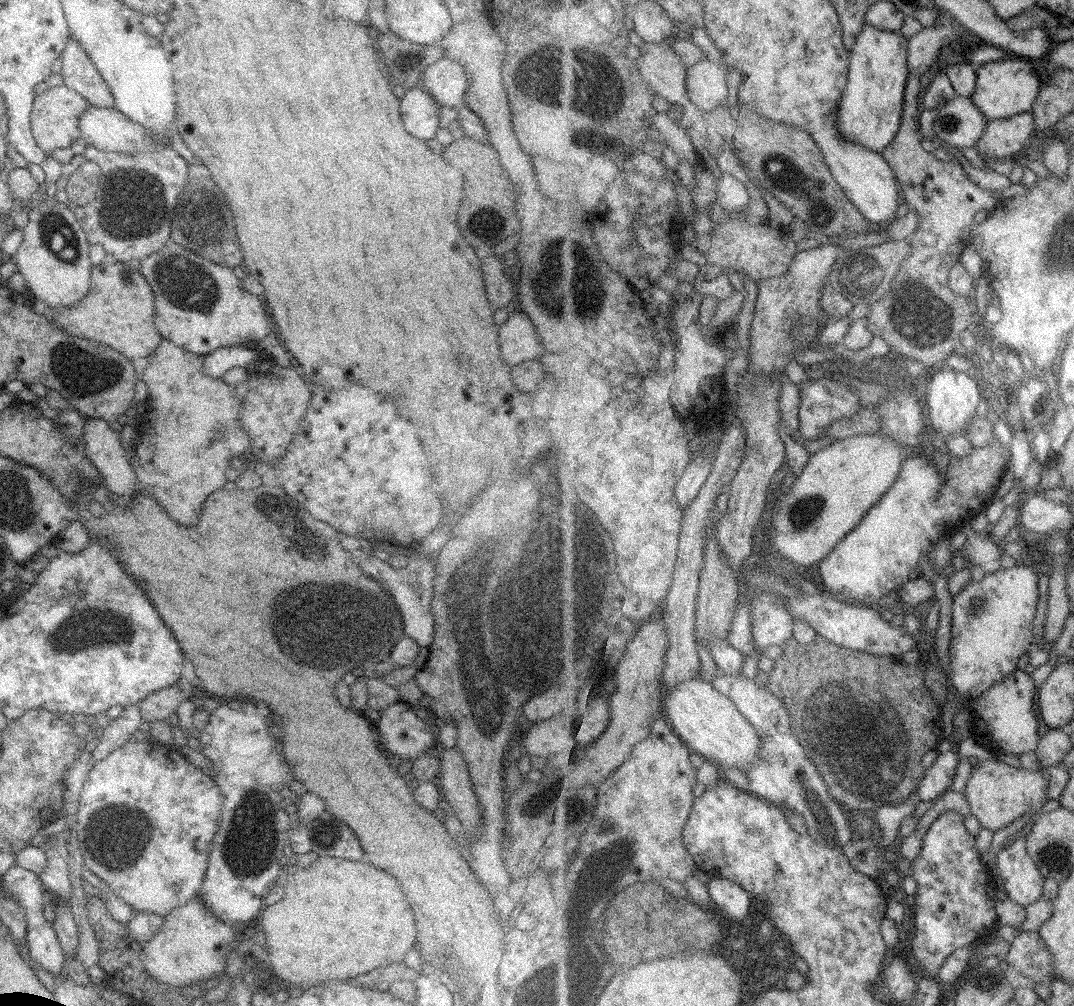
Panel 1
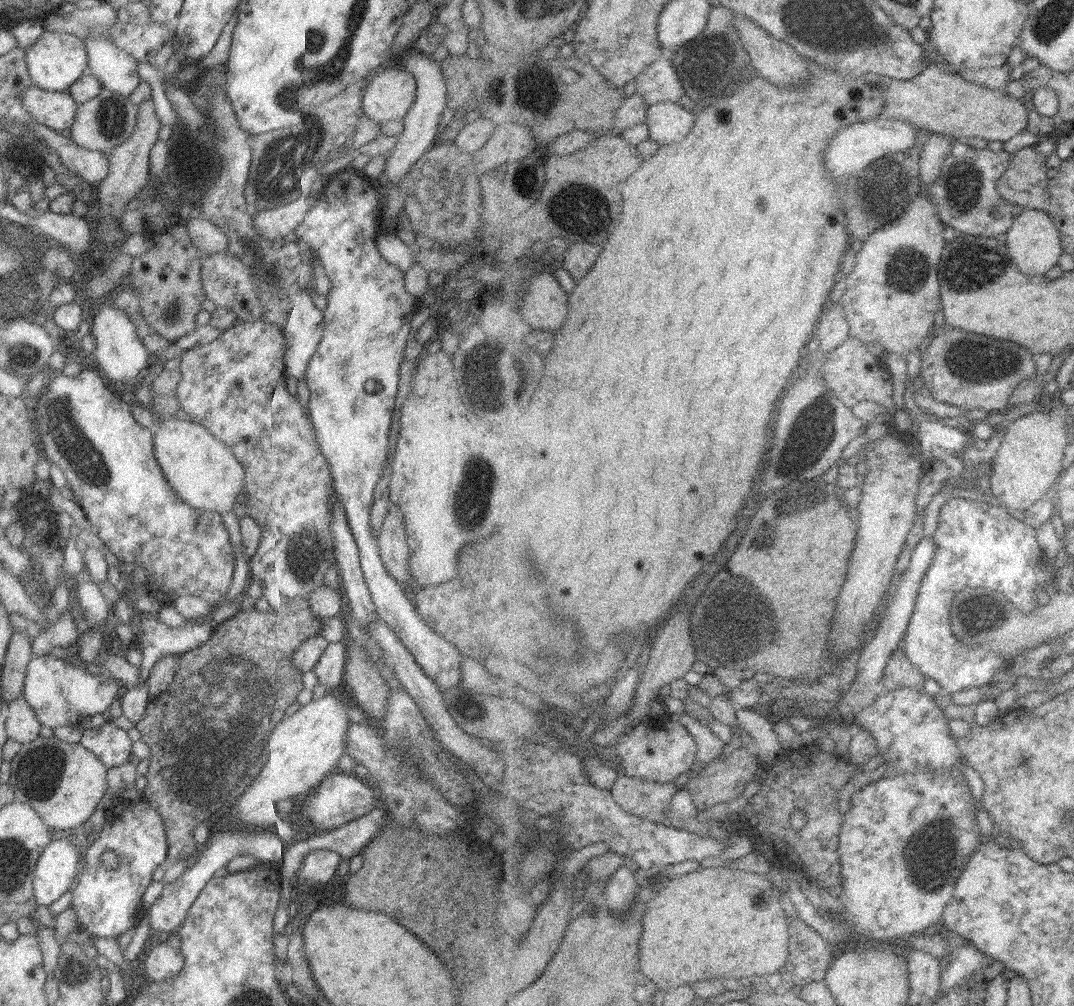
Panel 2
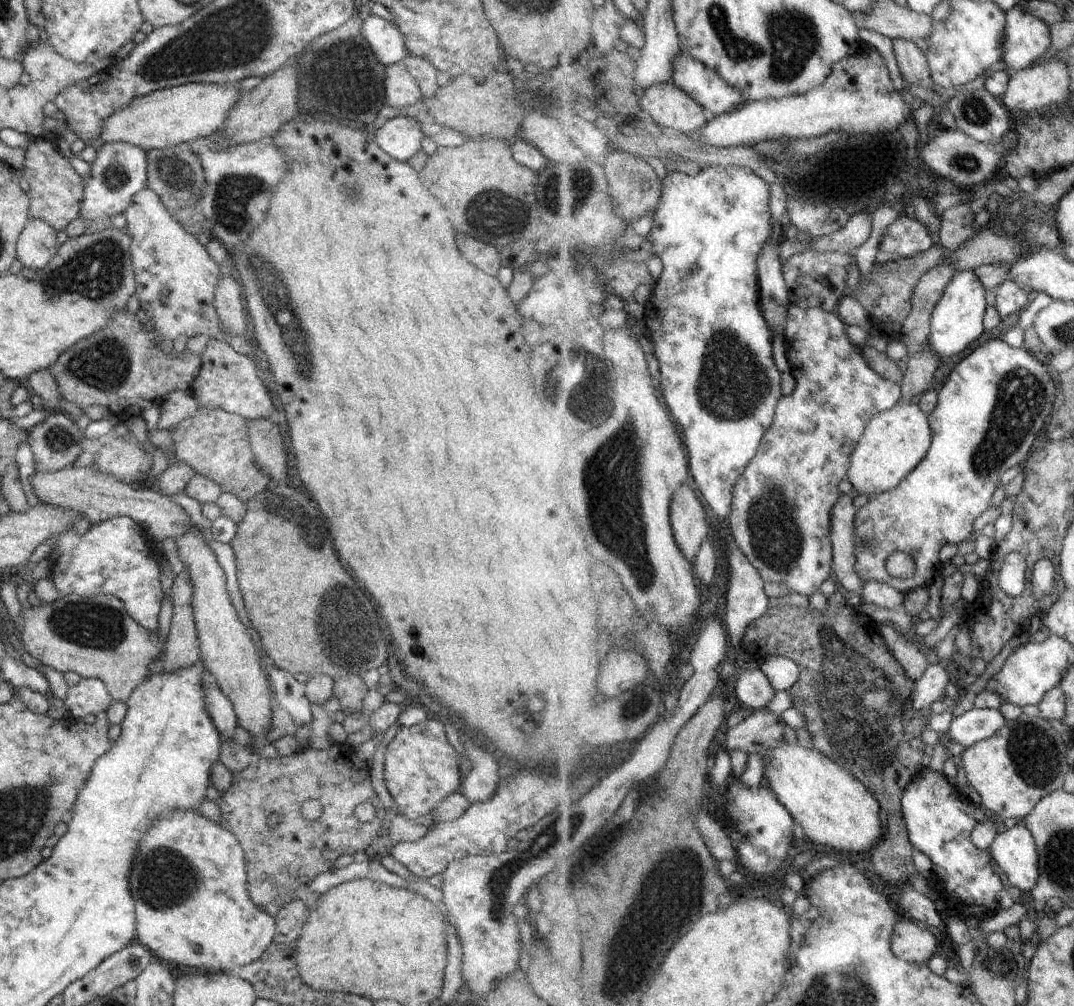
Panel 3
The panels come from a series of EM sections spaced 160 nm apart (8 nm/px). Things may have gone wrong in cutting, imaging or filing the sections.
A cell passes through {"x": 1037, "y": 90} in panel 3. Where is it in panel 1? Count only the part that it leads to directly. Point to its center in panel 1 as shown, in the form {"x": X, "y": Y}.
{"x": 1005, "y": 138}

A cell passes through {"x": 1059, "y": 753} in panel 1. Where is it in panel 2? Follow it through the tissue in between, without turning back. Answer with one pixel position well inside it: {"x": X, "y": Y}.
{"x": 22, "y": 725}

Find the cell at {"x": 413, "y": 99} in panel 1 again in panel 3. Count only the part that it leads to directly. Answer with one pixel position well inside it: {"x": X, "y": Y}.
{"x": 400, "y": 137}

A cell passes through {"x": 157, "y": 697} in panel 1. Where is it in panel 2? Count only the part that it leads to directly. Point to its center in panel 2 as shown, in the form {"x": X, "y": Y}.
{"x": 900, "y": 673}

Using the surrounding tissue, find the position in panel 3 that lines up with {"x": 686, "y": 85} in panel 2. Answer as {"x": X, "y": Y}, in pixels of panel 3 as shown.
{"x": 387, "y": 96}

